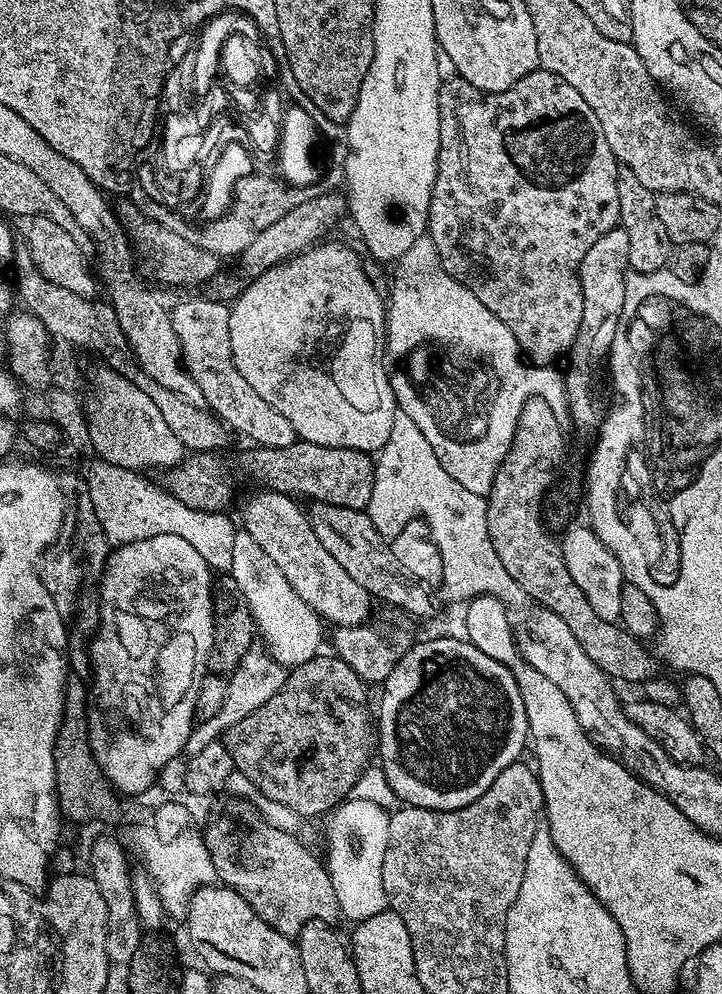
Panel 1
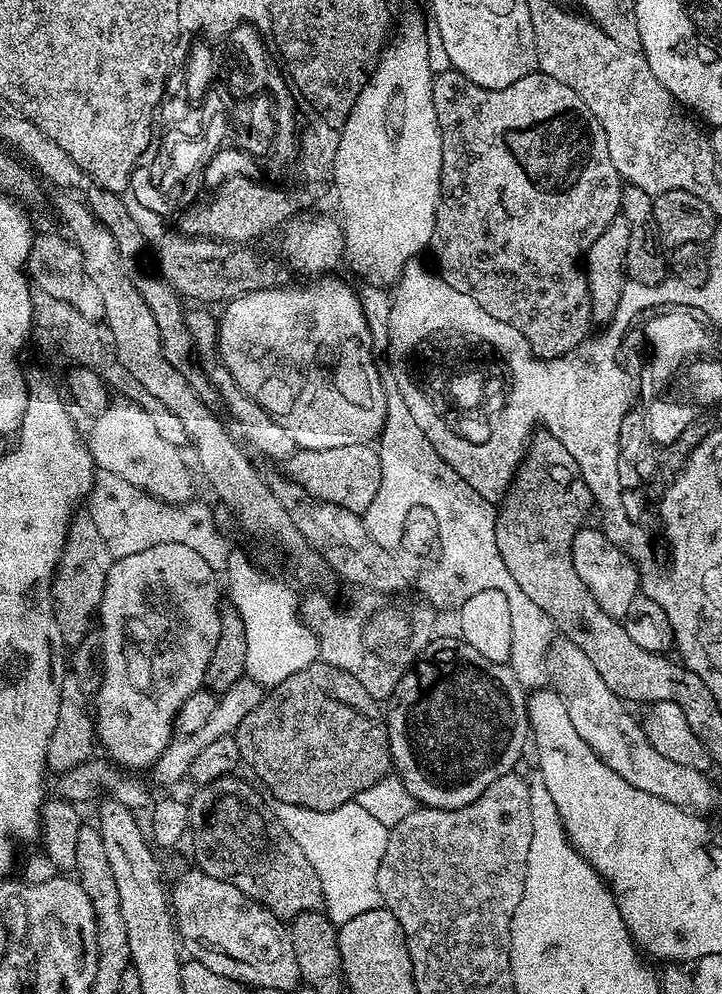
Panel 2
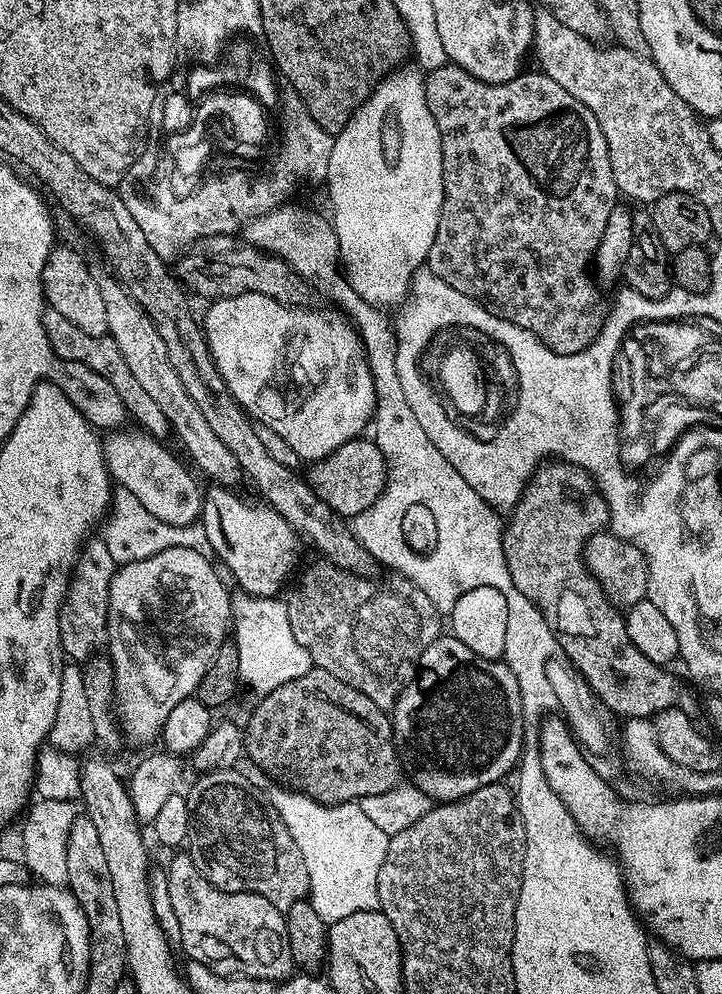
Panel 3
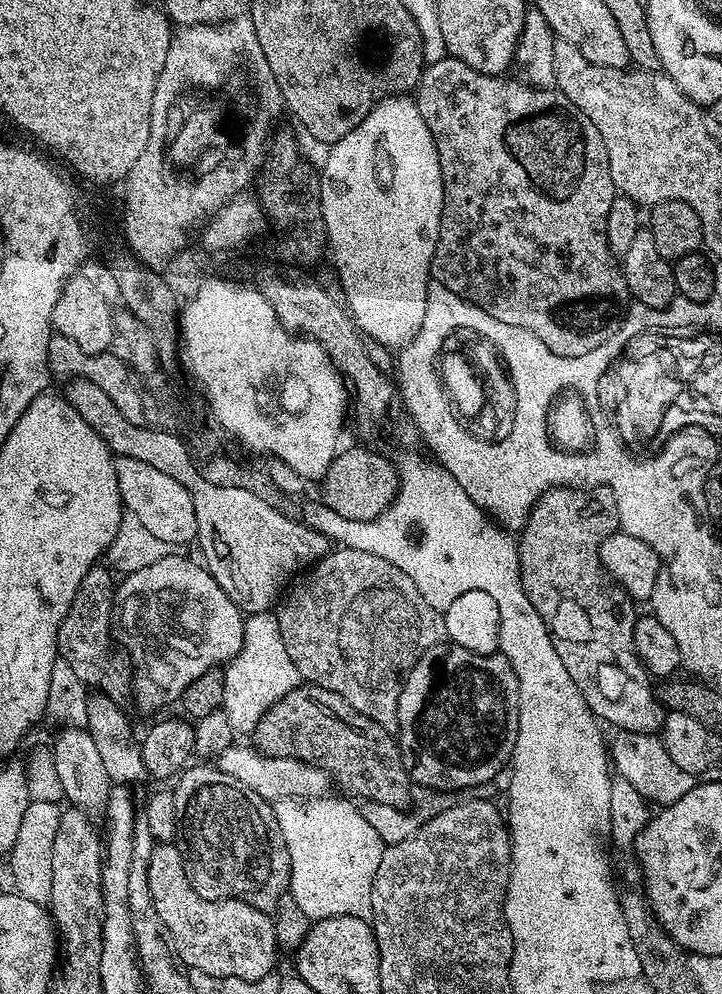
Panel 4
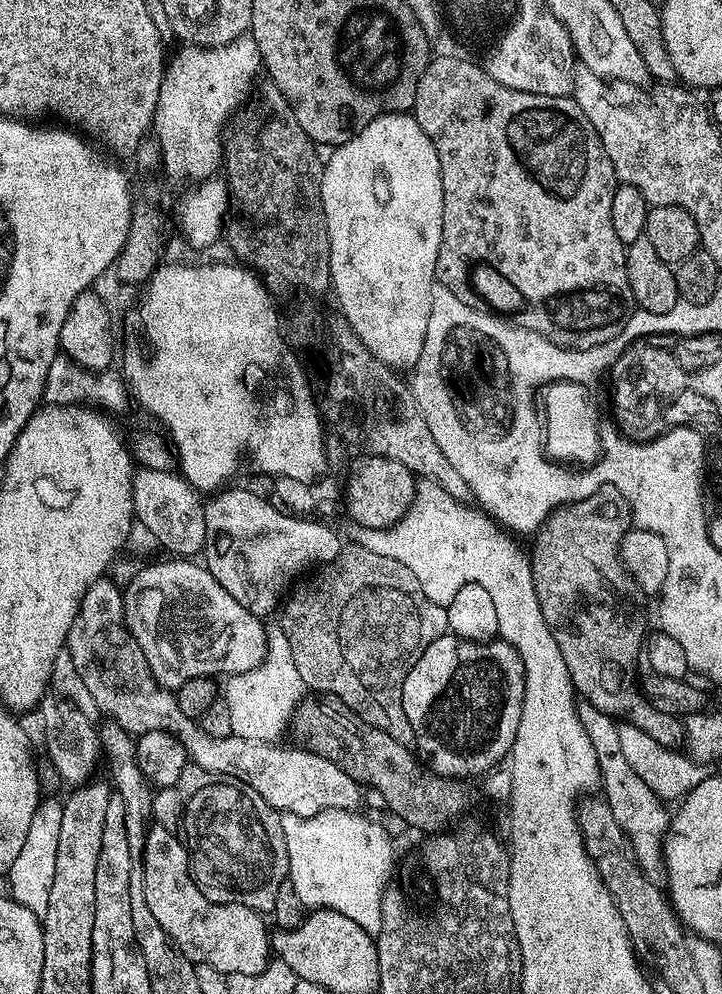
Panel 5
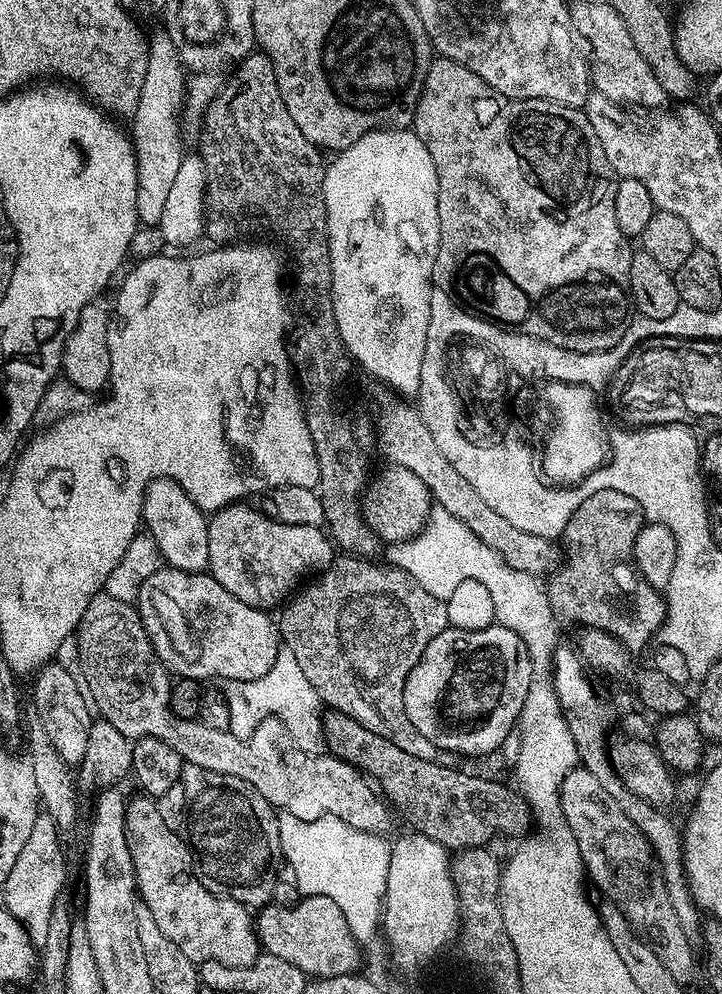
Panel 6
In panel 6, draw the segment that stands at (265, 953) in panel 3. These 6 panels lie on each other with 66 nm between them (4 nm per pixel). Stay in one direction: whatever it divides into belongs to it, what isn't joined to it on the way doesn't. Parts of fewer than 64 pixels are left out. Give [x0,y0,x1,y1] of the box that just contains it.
[124,794,262,968]

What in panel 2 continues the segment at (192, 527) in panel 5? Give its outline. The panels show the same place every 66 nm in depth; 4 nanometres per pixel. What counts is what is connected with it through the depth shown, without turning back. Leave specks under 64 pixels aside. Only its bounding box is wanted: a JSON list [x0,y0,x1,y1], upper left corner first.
[86,399,193,505]

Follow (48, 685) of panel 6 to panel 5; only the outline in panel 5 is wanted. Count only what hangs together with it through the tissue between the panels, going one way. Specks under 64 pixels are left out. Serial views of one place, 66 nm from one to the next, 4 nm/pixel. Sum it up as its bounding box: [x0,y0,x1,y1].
[38,694,102,786]

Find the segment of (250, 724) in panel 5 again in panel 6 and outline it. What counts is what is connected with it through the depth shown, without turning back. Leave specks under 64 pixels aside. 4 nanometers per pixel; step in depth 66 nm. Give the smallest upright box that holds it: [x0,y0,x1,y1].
[224,646,324,740]

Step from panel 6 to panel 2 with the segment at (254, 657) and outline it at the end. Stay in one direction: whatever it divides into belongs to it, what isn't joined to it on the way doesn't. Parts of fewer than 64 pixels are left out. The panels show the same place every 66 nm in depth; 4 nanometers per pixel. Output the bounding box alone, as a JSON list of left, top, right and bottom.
[94,542,222,769]

